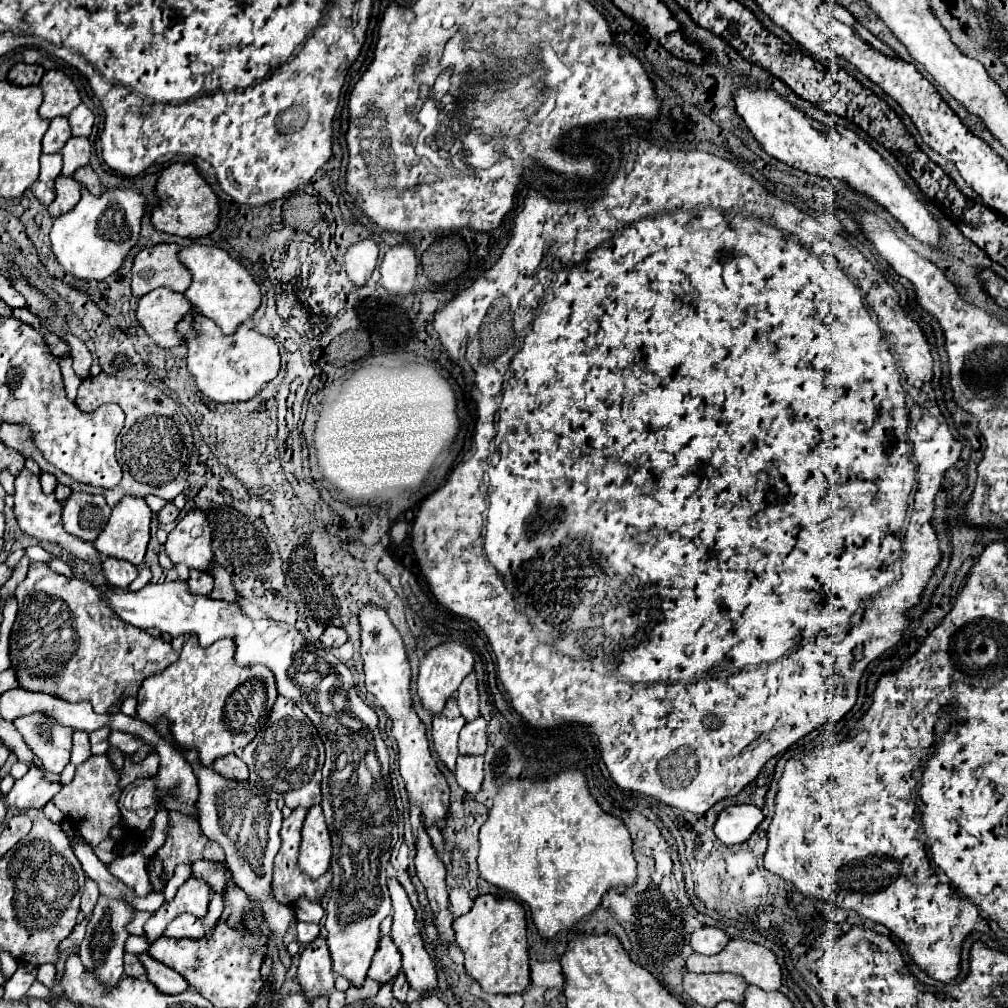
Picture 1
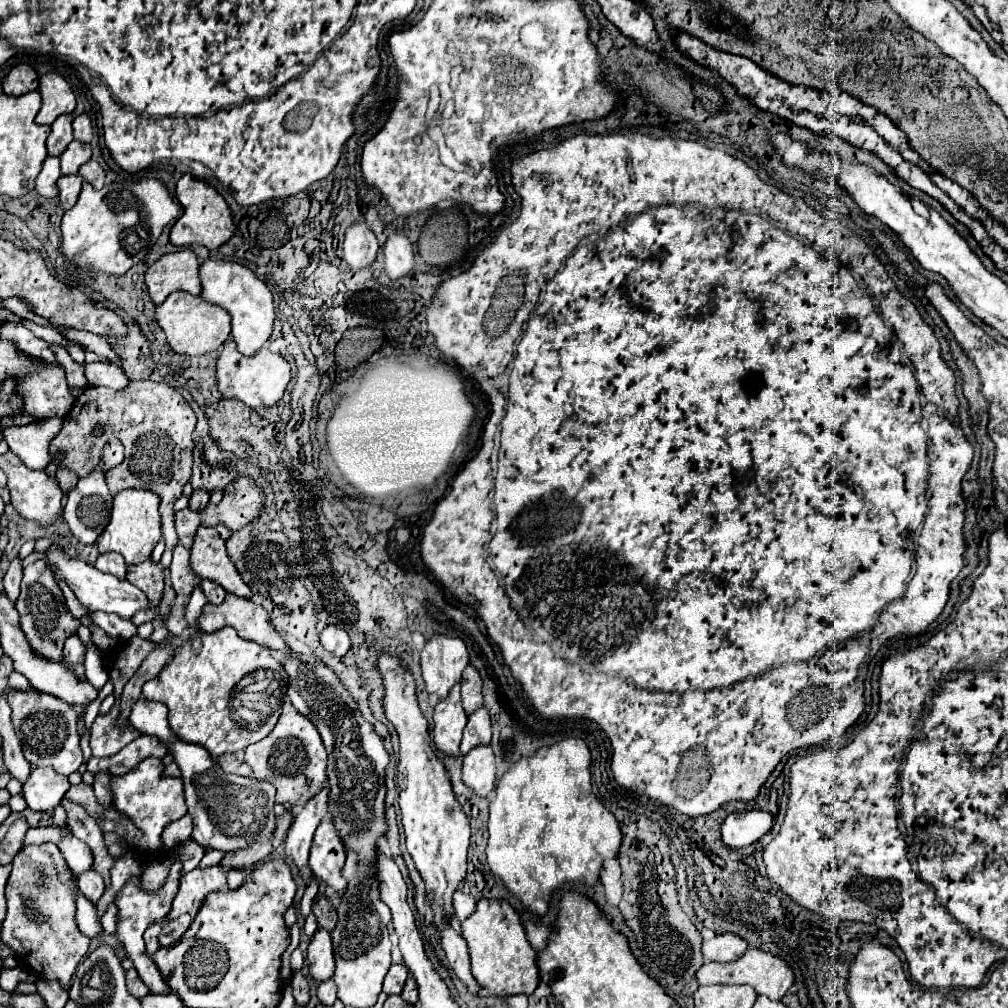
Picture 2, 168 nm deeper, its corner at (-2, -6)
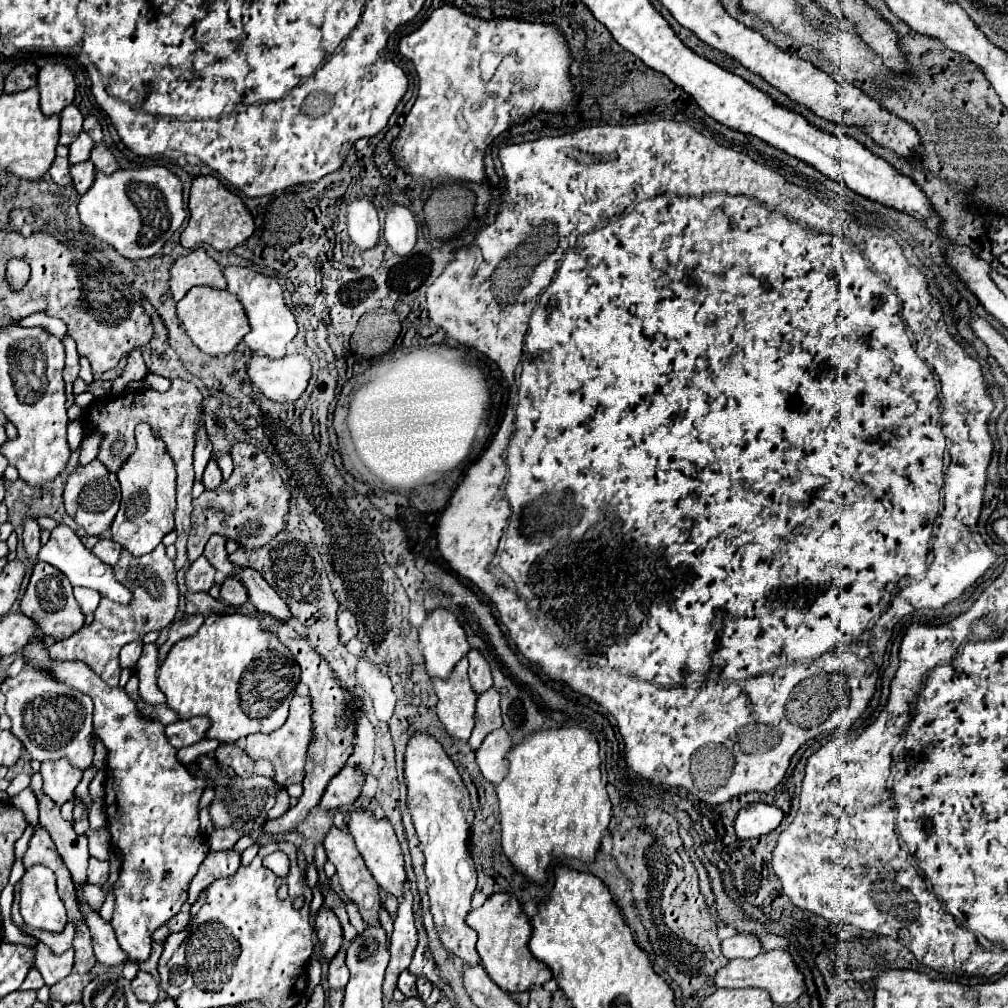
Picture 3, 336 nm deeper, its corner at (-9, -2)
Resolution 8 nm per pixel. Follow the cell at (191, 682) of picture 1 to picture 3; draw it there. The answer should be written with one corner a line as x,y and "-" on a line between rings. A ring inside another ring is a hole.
238,612
208,614
202,628
194,636
182,638
180,642
176,642
176,646
170,648
158,672
158,686
166,694
168,706
178,712
180,720
208,716
212,720
212,726
206,736
216,738
222,744
236,742
248,734
272,732
280,728
288,718
288,706
298,680
300,666
296,664
290,650
278,640
278,634
268,632
258,618

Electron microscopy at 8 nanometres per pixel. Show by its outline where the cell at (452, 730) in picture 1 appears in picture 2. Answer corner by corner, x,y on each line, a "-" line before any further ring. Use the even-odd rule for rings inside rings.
459,684
449,692
447,700
441,700
435,706
435,728
433,728
433,740
437,750
441,750
447,756
459,756
459,742
461,742
461,732
467,724
467,714
461,706
461,696
459,696

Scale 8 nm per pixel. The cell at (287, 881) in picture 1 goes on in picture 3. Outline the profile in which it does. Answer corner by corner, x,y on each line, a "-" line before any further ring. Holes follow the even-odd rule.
344,766
338,776
334,776
322,796
318,808
322,810
336,810
342,806
350,806
358,800
366,774
356,766

